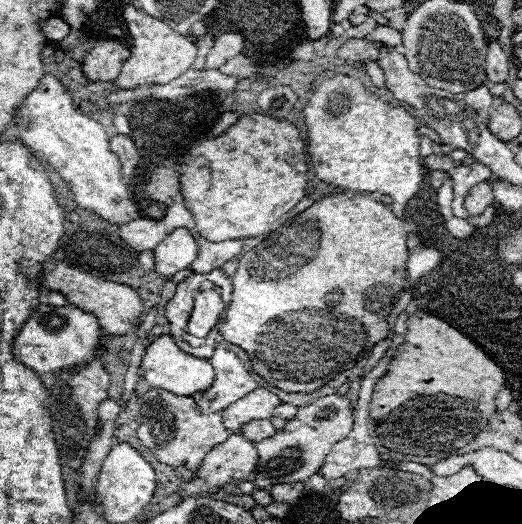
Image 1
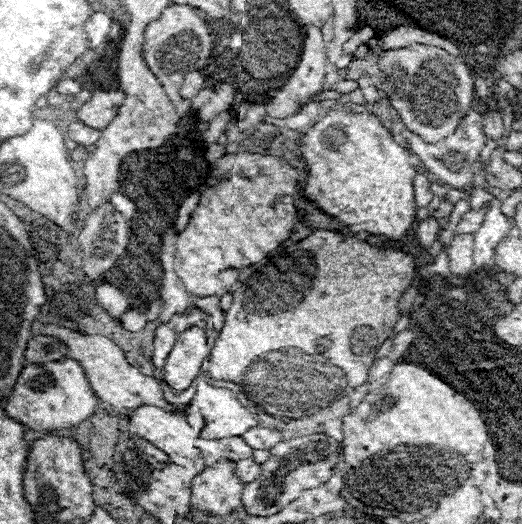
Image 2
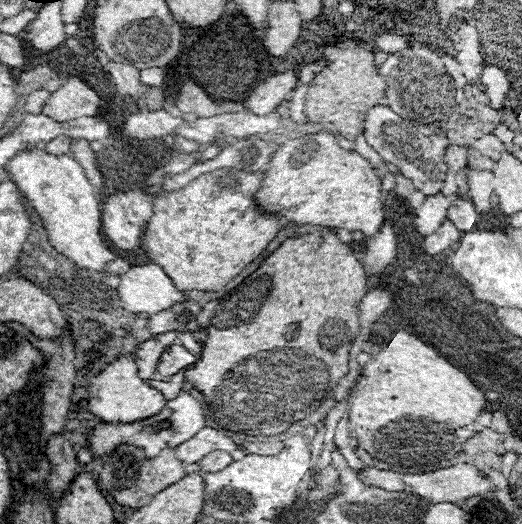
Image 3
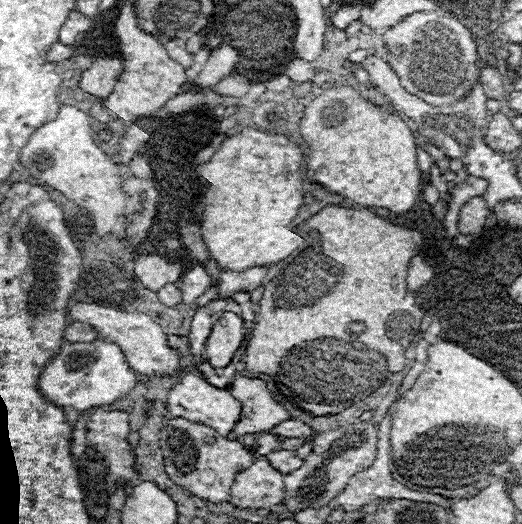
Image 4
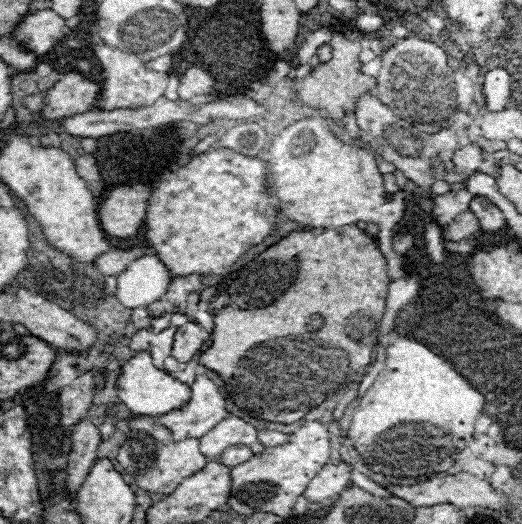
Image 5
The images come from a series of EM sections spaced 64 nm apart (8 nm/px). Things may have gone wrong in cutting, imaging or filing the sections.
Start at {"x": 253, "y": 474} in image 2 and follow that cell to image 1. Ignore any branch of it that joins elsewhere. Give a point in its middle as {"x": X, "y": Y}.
{"x": 256, "y": 431}

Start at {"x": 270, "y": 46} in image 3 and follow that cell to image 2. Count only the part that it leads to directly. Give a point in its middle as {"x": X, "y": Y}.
{"x": 309, "y": 77}

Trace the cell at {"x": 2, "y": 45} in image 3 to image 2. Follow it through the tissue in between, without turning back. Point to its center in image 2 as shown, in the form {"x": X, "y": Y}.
{"x": 69, "y": 87}

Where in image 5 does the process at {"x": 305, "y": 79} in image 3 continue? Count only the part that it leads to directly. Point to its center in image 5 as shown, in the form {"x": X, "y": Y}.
{"x": 318, "y": 39}

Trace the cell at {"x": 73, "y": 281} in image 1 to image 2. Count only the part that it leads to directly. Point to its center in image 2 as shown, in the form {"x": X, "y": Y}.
{"x": 118, "y": 384}

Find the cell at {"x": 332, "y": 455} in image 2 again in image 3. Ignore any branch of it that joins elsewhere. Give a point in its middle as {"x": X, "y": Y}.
{"x": 251, "y": 491}

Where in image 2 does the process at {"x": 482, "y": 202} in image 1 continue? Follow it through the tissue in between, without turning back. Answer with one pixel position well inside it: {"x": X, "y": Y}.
{"x": 460, "y": 252}

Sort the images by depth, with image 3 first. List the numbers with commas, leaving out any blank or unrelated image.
3, 5, 1, 4, 2

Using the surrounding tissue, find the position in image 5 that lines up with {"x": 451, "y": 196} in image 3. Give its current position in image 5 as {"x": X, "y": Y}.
{"x": 472, "y": 186}

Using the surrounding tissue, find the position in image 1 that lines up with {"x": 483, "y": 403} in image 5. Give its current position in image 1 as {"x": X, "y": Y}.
{"x": 501, "y": 373}

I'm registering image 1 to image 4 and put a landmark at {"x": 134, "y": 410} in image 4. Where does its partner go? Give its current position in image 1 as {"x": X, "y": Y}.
{"x": 113, "y": 376}

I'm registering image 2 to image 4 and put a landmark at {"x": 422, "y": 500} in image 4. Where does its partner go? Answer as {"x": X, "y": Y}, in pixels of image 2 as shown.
{"x": 373, "y": 517}

